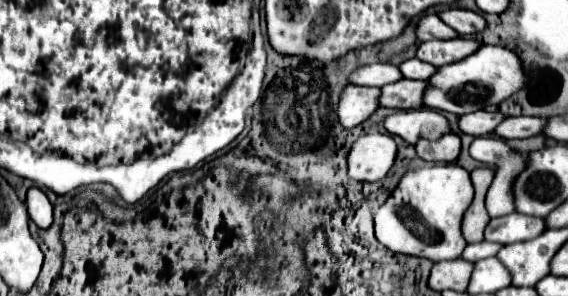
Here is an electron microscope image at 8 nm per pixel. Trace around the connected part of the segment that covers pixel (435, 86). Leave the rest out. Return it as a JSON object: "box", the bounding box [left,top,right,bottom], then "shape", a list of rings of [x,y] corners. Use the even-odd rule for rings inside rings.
{"box":[424,44,530,116],"shape":[[[484,44],[478,52],[468,56],[464,62],[454,62],[444,68],[438,68],[438,72],[428,82],[430,88],[426,90],[424,106],[462,116],[490,106],[498,106],[500,102],[522,90],[530,80],[522,68],[518,54],[514,54],[504,46]]]}

